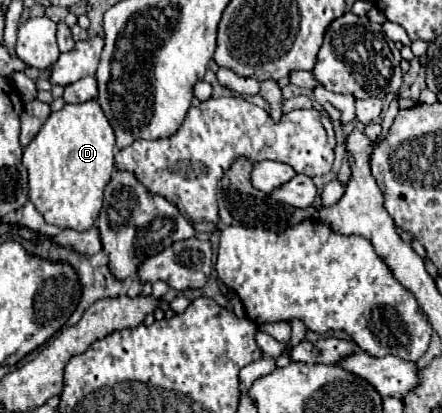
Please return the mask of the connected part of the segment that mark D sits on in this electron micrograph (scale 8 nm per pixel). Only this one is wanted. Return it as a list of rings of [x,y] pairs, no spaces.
[[[95,99],[65,105],[61,111],[49,115],[23,151],[23,165],[29,171],[29,201],[47,223],[77,231],[93,227],[101,211],[105,185],[115,169],[113,149],[115,133]]]

